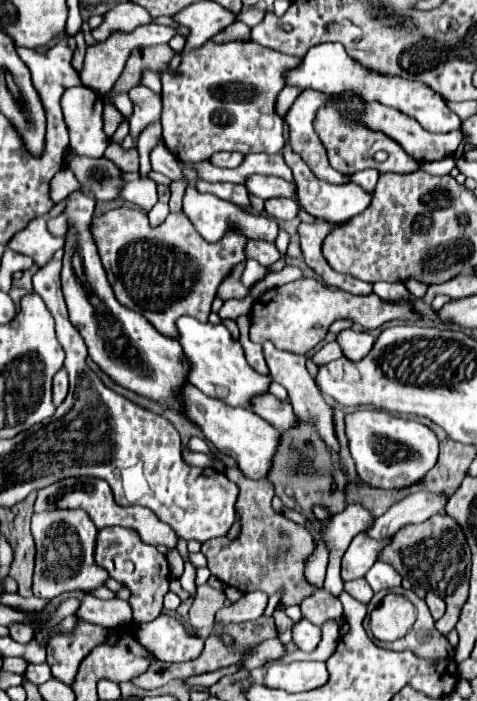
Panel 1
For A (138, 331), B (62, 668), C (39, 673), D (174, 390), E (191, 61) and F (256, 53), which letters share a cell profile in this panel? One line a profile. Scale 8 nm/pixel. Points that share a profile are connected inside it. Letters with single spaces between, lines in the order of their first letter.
A D
B
C
E F

